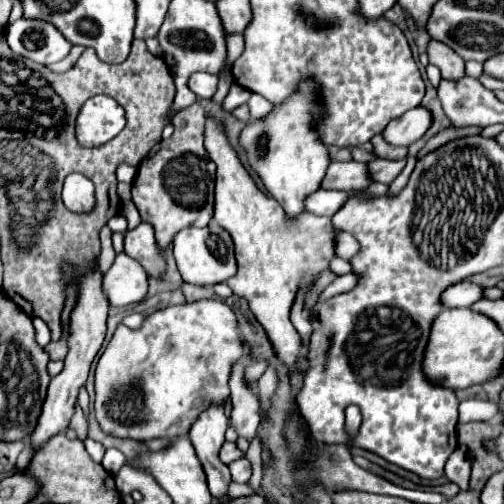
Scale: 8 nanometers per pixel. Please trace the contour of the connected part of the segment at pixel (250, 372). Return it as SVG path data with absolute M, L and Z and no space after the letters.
M254 361L252 365L246 367L246 379L248 379L250 383L256 383L266 369L268 369L268 363L266 363L266 361Z

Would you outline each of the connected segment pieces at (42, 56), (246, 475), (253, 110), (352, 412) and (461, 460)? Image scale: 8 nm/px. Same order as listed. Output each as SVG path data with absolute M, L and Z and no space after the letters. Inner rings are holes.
M24 17L8 25L6 41L16 55L42 65L62 61L72 49L72 43L68 43L68 39L64 39L64 35L60 35L52 23Z
M246 457L230 463L228 467L232 471L232 481L236 481L236 483L246 483L250 479L250 475L252 475L252 465L250 465L250 461Z
M252 95L252 99L248 101L248 105L250 105L250 115L252 115L252 121L254 119L262 119L262 117L266 117L270 111L272 111L272 103L268 103L268 101L264 101L264 97L260 97L260 95Z
M348 407L348 409L346 409L346 431L348 431L350 435L356 435L360 423L362 423L360 409L358 409L358 407Z
M458 445L456 451L448 457L444 475L452 483L456 483L462 491L469 489L470 455L468 455L468 449L464 445Z

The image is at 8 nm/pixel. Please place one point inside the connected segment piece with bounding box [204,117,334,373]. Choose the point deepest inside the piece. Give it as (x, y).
(276, 257)

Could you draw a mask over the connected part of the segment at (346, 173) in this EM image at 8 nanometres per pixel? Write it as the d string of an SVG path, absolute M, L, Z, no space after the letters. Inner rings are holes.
M346 161L346 163L330 163L328 165L322 187L352 191L352 189L366 189L370 183L372 183L372 175L370 175L368 163Z

